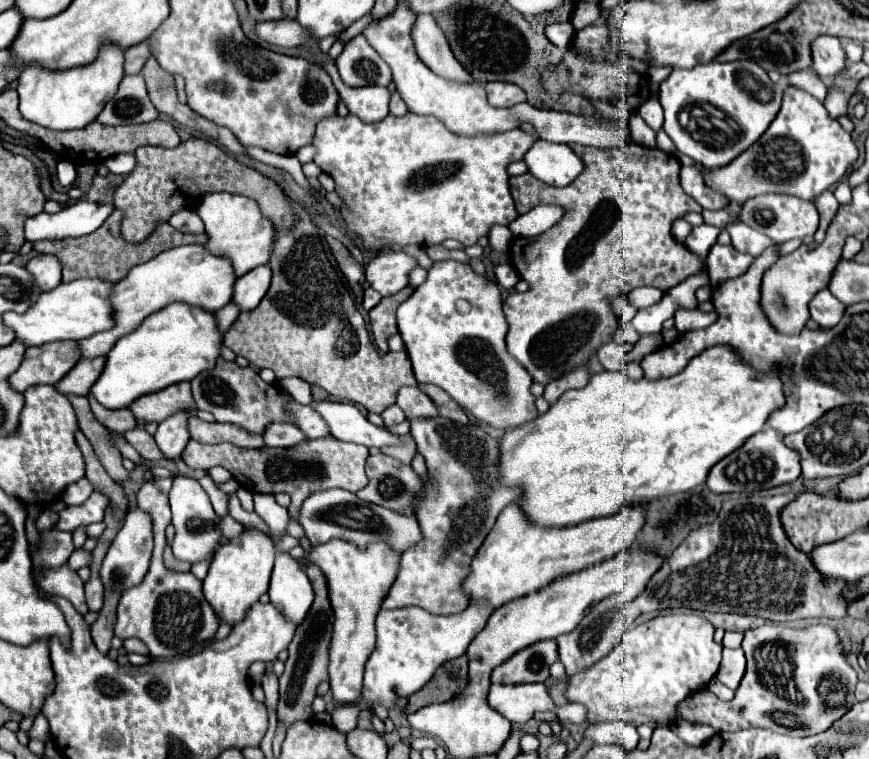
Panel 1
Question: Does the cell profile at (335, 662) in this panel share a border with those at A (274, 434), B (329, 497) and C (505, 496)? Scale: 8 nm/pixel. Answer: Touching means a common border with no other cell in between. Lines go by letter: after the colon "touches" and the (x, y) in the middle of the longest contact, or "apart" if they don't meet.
A: apart
B: touches (359, 545)
C: touches (393, 581)

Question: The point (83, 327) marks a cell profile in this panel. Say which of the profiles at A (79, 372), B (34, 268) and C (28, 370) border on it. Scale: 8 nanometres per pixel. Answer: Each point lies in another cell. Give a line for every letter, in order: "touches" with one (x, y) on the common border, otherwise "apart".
A: apart
B: touches (52, 288)
C: touches (50, 342)

